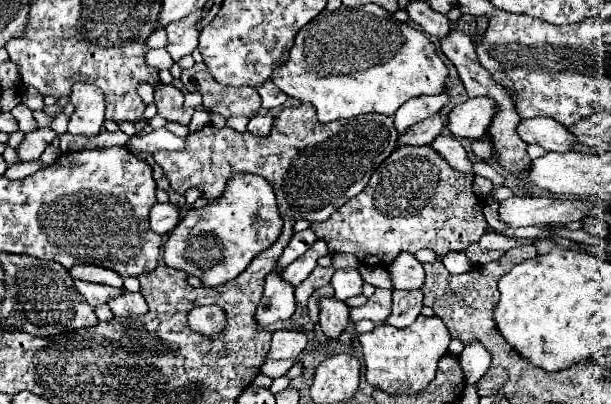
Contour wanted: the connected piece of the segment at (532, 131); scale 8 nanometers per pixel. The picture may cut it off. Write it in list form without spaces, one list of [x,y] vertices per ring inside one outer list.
[[[531,118],[531,120],[521,120],[517,126],[517,132],[523,142],[527,144],[539,144],[547,152],[571,152],[575,144],[575,136],[557,120],[551,118]]]

